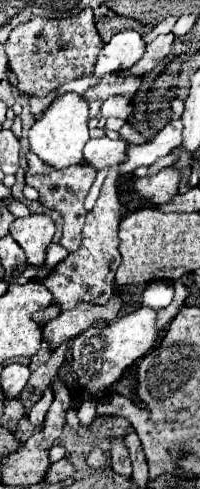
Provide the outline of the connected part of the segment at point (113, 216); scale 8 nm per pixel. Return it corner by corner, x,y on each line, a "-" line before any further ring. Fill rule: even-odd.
115,164
113,168
109,168
95,208
91,212
87,212
81,248
70,253
51,270
51,274
45,280
41,280
41,284
45,284
53,292
53,302
61,304
61,310
69,310
69,308
77,306
79,302
105,304
109,300
109,296
115,292
115,284
113,284
115,282
115,270
121,264
117,230
119,230
119,222
123,218
121,204
117,198
119,166
121,164

